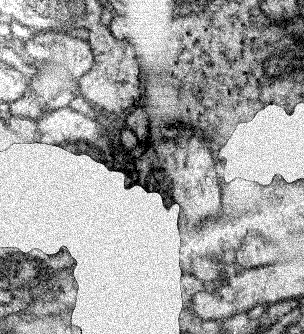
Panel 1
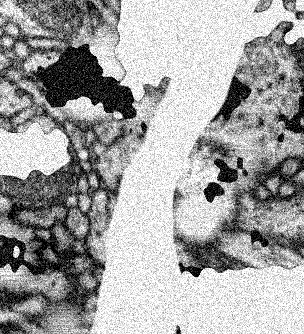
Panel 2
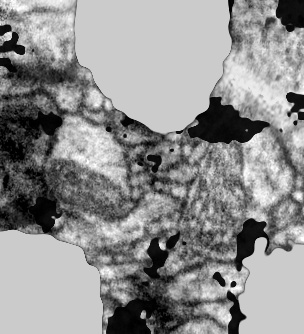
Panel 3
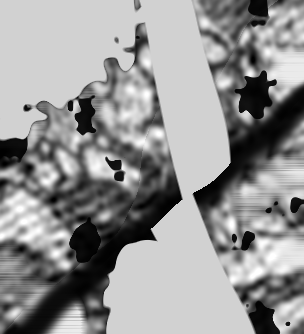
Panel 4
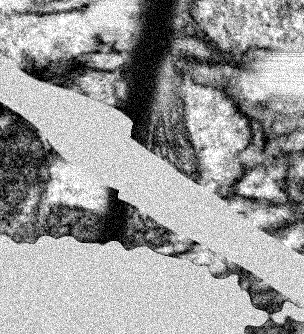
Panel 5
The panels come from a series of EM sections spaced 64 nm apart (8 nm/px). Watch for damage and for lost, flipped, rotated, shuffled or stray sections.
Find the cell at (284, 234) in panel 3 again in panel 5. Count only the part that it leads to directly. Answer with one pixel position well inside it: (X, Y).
(267, 184)

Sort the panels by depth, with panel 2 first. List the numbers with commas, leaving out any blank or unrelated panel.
2, 1, 4, 3, 5

